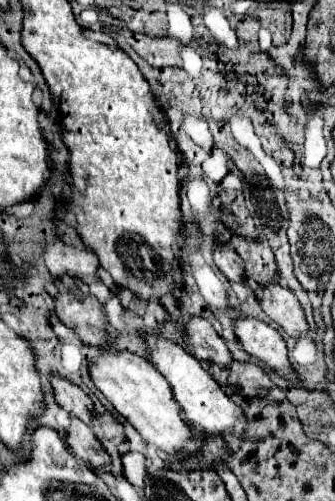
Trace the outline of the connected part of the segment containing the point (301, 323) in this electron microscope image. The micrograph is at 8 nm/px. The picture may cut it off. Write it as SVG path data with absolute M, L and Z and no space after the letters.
M271 285L263 289L263 297L259 297L261 309L267 317L271 317L289 337L301 337L311 331L305 311L297 299L297 295L285 285Z

